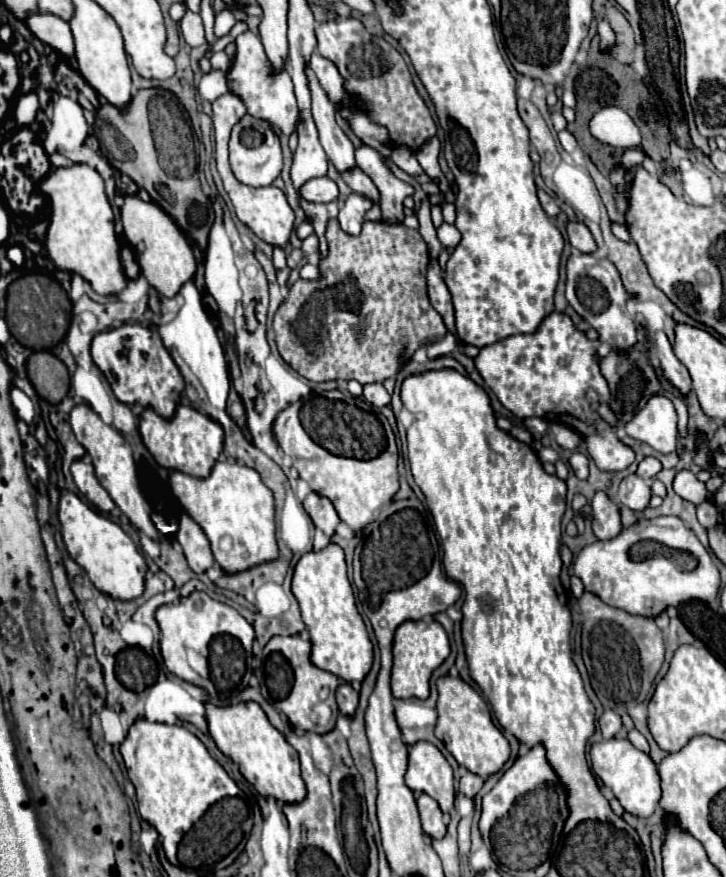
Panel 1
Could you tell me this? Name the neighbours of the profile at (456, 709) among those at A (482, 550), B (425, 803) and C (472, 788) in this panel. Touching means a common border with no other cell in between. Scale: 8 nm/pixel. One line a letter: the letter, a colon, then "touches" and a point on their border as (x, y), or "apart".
A: touches (499, 727)
B: apart
C: touches (476, 774)

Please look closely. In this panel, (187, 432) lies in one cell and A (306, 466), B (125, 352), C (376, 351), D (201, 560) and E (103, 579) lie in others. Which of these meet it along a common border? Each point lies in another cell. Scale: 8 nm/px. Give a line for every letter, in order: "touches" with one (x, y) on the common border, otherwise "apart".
A: apart
B: touches (159, 414)
C: apart
D: apart
E: apart

